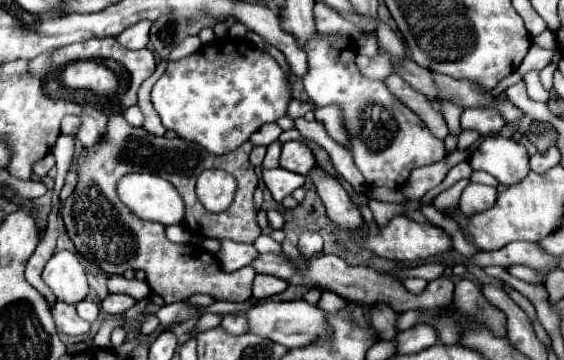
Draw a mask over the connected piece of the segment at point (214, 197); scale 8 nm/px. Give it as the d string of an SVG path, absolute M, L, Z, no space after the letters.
M208 169L198 175L196 195L208 211L220 213L228 209L230 203L234 201L234 193L236 193L236 179L230 173L222 169Z

